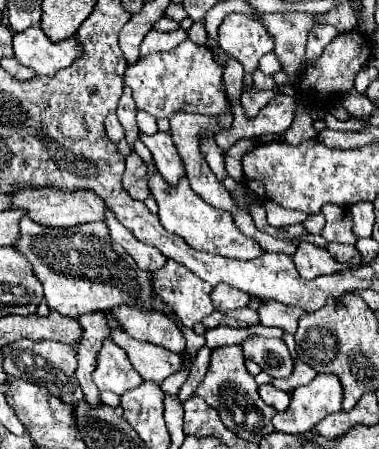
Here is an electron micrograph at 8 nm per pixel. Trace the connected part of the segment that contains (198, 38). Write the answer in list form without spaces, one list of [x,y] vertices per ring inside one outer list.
[[[193,23],[193,27],[189,29],[189,39],[191,39],[195,45],[205,45],[207,33],[205,33],[203,23]]]

